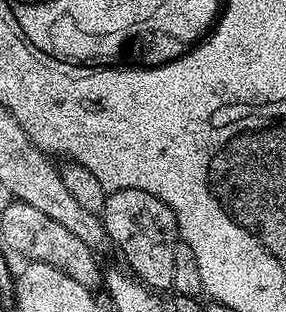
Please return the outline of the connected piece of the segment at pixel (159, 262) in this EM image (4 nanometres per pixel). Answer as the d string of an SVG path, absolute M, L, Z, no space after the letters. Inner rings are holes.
M138 188L114 190L107 195L102 213L105 232L111 245L116 245L124 256L127 269L132 271L145 286L157 292L172 290L174 284L174 252L180 238L174 212L158 196Z

